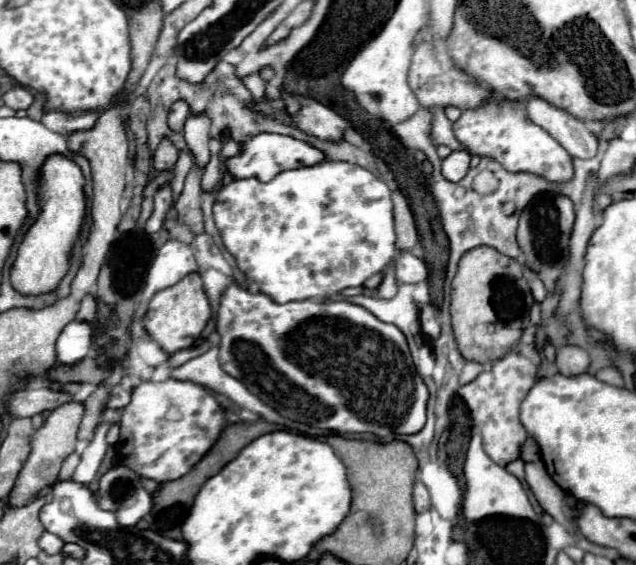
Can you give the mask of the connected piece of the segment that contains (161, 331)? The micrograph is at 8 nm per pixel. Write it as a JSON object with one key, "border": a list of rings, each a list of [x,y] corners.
{"border":[[[197,272],[187,274],[183,280],[179,280],[179,284],[165,288],[163,292],[157,292],[145,312],[143,318],[143,326],[147,330],[147,334],[169,354],[183,350],[183,348],[191,348],[197,338],[203,334],[207,322],[211,318],[211,306],[207,300],[207,294],[203,290],[203,282],[201,276]]]}

